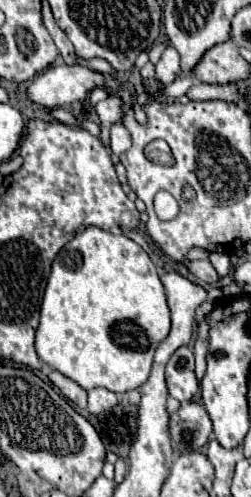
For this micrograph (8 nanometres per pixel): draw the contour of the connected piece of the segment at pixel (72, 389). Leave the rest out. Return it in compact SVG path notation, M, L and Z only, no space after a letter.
M52 371L48 377L64 393L66 399L70 399L72 403L76 403L80 409L86 409L86 391L78 383L74 383L72 379L68 379L66 375L62 375L58 371Z

